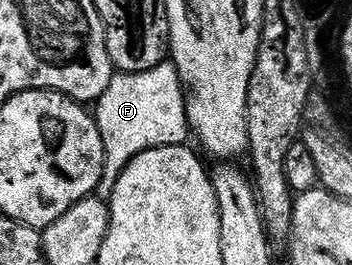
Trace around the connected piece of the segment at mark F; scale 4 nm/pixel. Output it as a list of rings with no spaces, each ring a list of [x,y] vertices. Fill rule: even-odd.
[[[171,62],[159,64],[145,72],[113,75],[110,86],[94,108],[96,125],[104,143],[104,163],[109,181],[115,182],[123,168],[138,154],[151,148],[184,144],[189,139],[185,99],[181,78],[176,73],[176,65]]]

